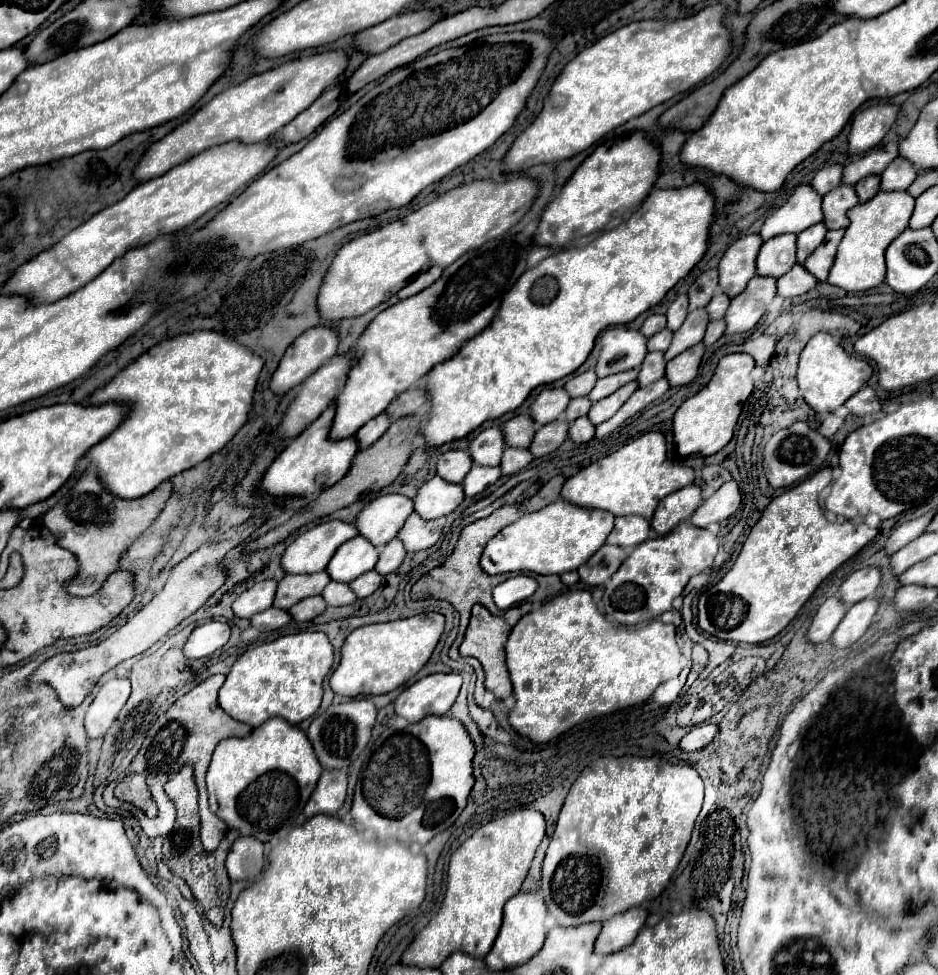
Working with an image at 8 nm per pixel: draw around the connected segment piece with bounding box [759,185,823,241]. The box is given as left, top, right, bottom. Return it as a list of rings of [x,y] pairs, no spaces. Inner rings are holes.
[[[801,185],[787,199],[783,207],[779,207],[767,221],[763,223],[759,235],[763,241],[783,235],[783,233],[801,233],[807,227],[821,223],[821,197],[811,189],[811,185]]]

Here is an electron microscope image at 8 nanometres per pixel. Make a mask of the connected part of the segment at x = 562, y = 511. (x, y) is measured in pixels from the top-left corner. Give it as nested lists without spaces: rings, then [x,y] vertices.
[[[565,499],[523,515],[519,521],[499,531],[485,547],[481,567],[489,575],[497,573],[535,573],[535,575],[561,575],[579,569],[603,543],[613,529],[613,515],[603,509],[585,509]]]

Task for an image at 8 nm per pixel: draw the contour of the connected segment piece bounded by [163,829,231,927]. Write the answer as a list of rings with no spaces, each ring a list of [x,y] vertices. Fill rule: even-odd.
[[[173,829],[165,839],[163,839],[163,857],[167,867],[179,875],[193,891],[193,897],[203,905],[205,917],[219,927],[223,923],[223,909],[225,901],[229,899],[229,877],[225,871],[225,857],[229,851],[231,843],[221,843],[217,851],[209,853],[203,849],[201,839],[199,839],[199,829]]]

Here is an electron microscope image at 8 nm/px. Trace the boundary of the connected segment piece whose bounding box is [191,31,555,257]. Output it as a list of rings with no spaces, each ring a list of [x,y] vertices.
[[[509,31],[489,35],[479,39],[479,43],[443,49],[435,55],[427,53],[407,67],[395,69],[381,85],[323,125],[315,139],[297,155],[255,179],[213,221],[191,235],[191,245],[225,237],[231,245],[235,243],[243,257],[255,257],[281,247],[301,245],[347,223],[407,205],[427,185],[491,147],[513,127],[547,65],[551,49],[555,49],[551,37],[543,37],[543,33]]]

